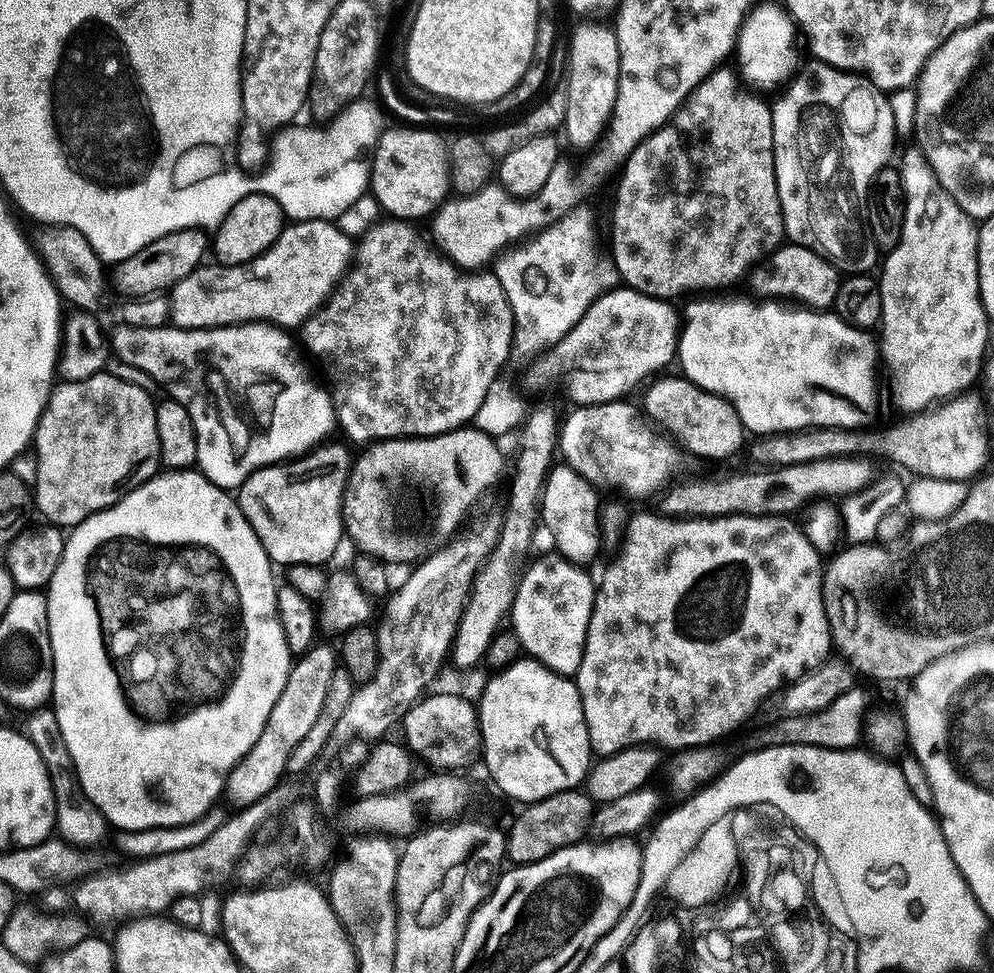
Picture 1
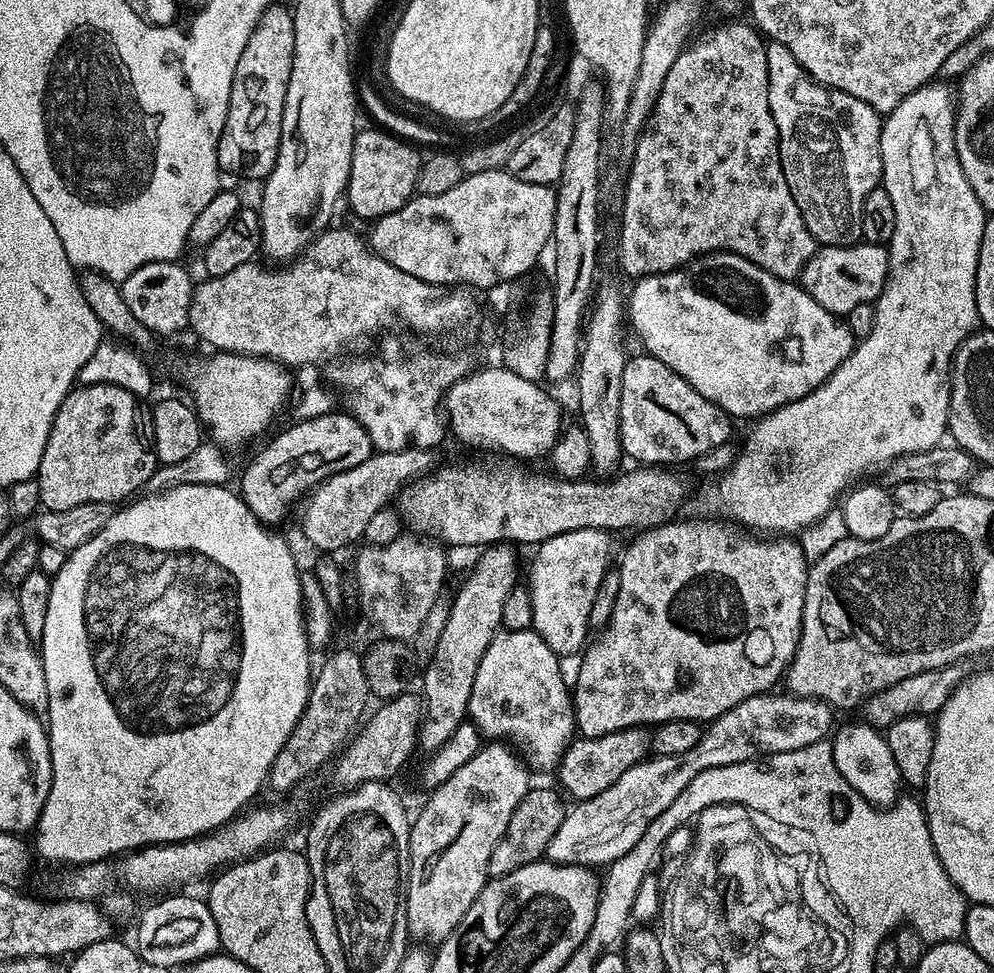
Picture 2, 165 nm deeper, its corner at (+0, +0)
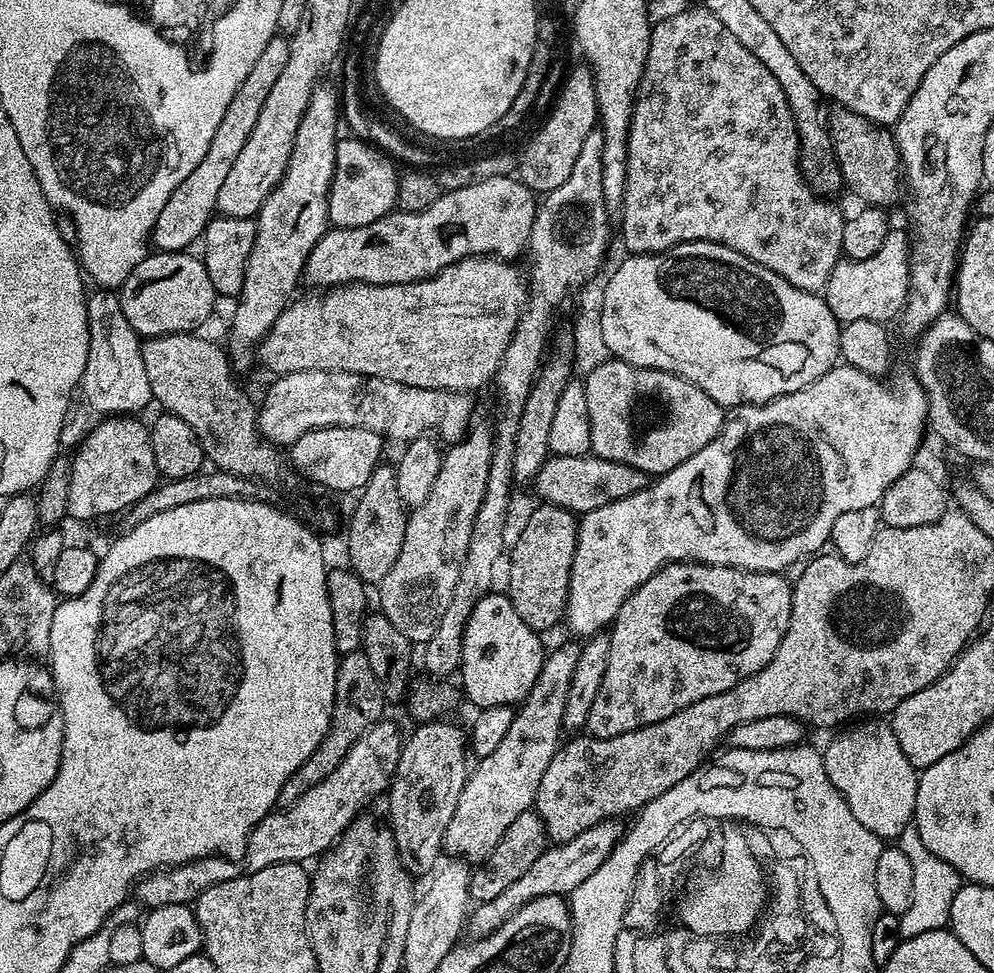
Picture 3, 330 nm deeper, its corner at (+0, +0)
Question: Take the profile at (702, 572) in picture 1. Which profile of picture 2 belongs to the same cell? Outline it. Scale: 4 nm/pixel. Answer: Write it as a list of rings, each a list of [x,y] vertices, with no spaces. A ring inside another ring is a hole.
[[[669,522],[656,528],[651,528],[645,531],[628,549],[624,552],[624,561],[618,564],[618,571],[621,574],[621,581],[619,583],[617,601],[614,602],[614,610],[610,616],[609,624],[606,625],[603,631],[593,639],[587,650],[581,655],[581,670],[578,675],[578,682],[575,687],[571,689],[572,694],[572,708],[576,712],[576,732],[585,740],[590,738],[602,738],[606,735],[612,735],[615,732],[625,731],[627,728],[642,728],[645,726],[659,726],[661,724],[672,723],[675,720],[693,720],[697,722],[711,722],[717,720],[722,714],[726,714],[734,706],[738,706],[738,702],[746,702],[746,698],[751,696],[762,696],[773,691],[772,688],[776,683],[781,683],[782,677],[787,673],[788,665],[791,664],[796,647],[800,641],[800,631],[802,630],[802,622],[804,621],[804,599],[806,598],[806,582],[808,581],[808,569],[810,563],[801,545],[792,538],[757,538],[752,534],[741,534],[739,531],[727,532],[719,523],[716,524],[676,524],[677,522]]]

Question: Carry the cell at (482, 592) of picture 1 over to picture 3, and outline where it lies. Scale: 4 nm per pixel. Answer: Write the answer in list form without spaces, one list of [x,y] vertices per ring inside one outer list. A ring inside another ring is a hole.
[[[443,718],[413,727],[412,737],[403,741],[396,773],[386,793],[386,819],[398,846],[398,858],[410,874],[431,873],[441,863],[446,826],[454,818],[454,808],[470,775],[465,729],[463,732],[450,721]]]

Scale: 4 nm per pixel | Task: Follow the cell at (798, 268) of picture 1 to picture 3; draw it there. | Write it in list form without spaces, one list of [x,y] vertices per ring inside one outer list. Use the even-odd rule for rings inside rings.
[[[889,230],[886,242],[882,242],[882,250],[878,250],[878,254],[870,254],[870,258],[861,260],[841,258],[837,262],[822,291],[824,301],[836,319],[844,324],[858,322],[858,318],[868,318],[870,322],[879,324],[888,320],[895,321],[904,311],[904,304],[908,300],[909,263],[909,237],[896,230]]]

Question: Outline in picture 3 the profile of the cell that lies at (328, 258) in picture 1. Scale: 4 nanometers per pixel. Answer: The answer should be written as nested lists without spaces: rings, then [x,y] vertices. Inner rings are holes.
[[[467,256],[428,280],[409,284],[341,284],[305,300],[293,299],[282,310],[271,332],[260,341],[259,363],[261,360],[276,376],[326,370],[377,376],[430,390],[475,393],[475,388],[493,383],[502,354],[510,346],[510,338],[528,300],[525,273],[521,269],[519,272],[516,266],[494,256]]]

